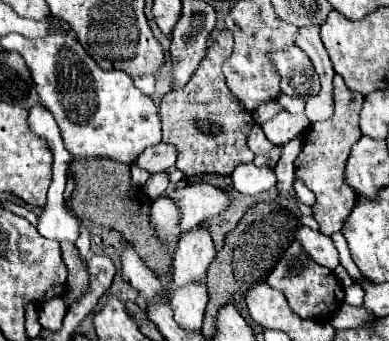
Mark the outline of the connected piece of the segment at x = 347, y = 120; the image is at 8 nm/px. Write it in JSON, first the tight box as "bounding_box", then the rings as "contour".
{"bounding_box":[295,75,363,236],"contour":[[[339,75],[333,77],[333,99],[335,99],[335,111],[331,119],[311,123],[303,137],[303,149],[299,157],[295,159],[295,175],[315,193],[317,201],[311,207],[313,219],[317,221],[319,231],[331,236],[339,232],[343,219],[347,213],[351,213],[355,205],[355,193],[351,185],[345,185],[345,161],[349,157],[349,149],[361,139],[359,129],[359,111],[363,105],[363,95],[353,93],[347,89],[343,79]]]}

